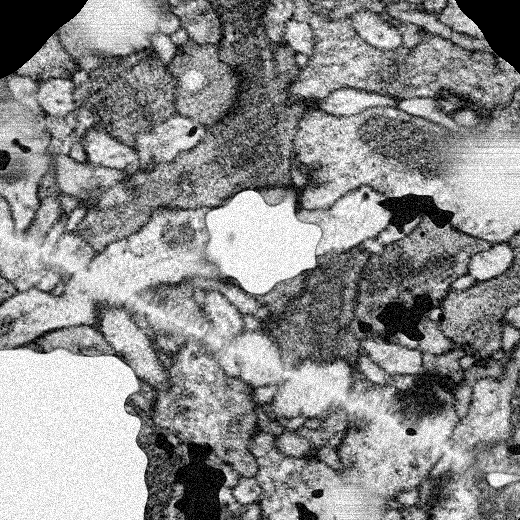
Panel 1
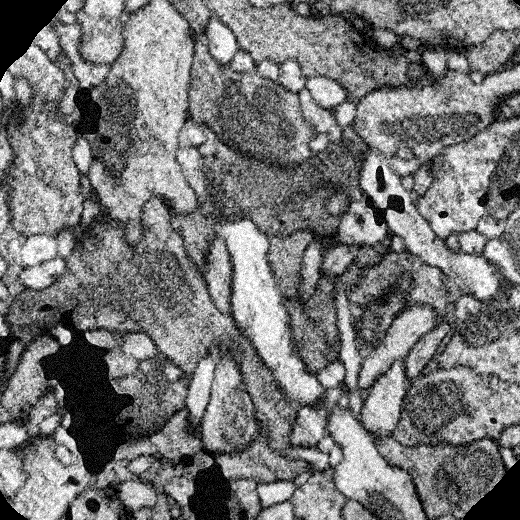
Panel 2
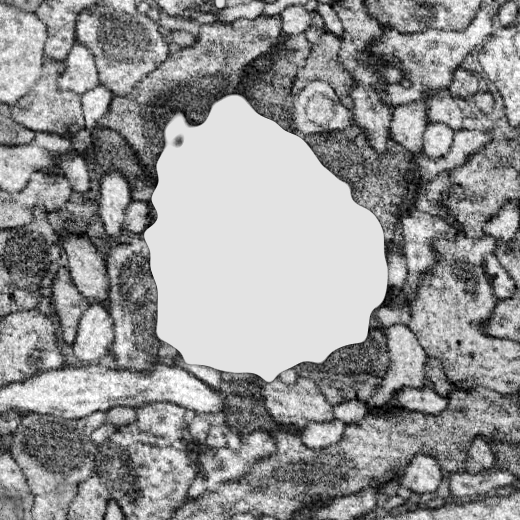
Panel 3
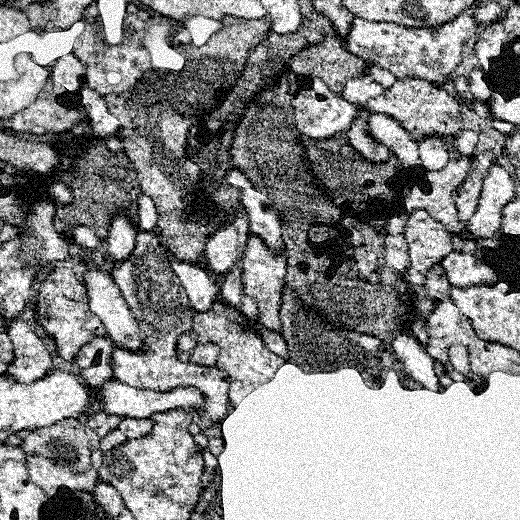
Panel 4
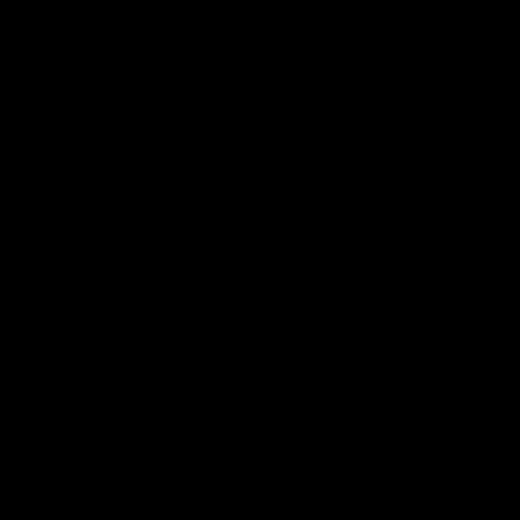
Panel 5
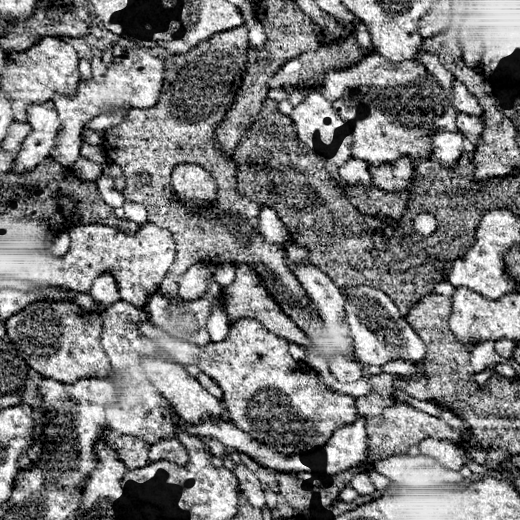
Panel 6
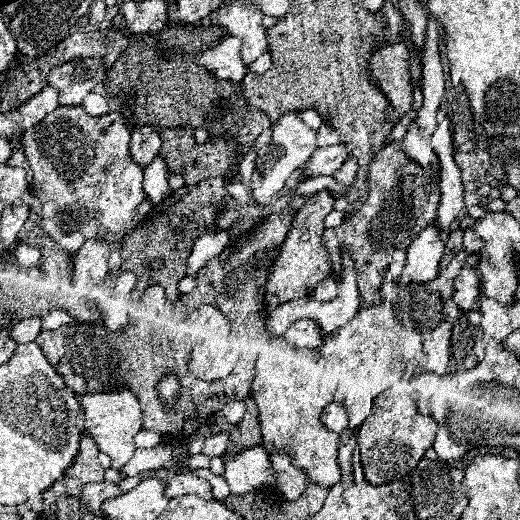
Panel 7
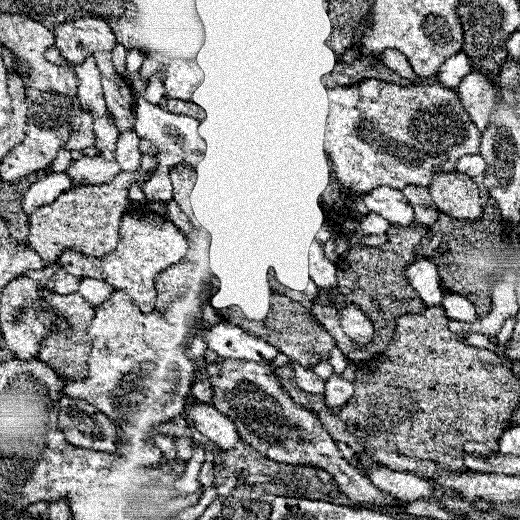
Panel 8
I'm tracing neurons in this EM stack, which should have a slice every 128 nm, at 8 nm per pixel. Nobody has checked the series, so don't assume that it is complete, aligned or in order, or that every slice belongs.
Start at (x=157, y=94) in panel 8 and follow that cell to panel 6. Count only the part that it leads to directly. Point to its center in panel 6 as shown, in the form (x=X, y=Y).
(x=105, y=122)

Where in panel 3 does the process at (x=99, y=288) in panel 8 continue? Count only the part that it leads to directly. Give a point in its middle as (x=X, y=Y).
(x=115, y=191)

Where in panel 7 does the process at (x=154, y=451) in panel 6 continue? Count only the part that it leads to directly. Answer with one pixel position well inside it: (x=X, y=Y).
(x=466, y=283)

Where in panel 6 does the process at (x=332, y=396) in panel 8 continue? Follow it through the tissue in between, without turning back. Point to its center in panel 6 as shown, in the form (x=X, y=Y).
(x=328, y=298)

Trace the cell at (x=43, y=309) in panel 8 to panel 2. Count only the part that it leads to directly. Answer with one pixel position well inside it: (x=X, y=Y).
(x=420, y=354)

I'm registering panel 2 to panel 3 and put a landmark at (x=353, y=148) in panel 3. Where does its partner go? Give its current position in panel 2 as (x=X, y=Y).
(x=117, y=286)

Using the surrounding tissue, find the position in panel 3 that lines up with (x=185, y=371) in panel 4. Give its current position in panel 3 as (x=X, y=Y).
(x=177, y=366)

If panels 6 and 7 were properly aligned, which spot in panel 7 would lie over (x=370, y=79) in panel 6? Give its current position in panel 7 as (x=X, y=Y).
(x=50, y=198)

